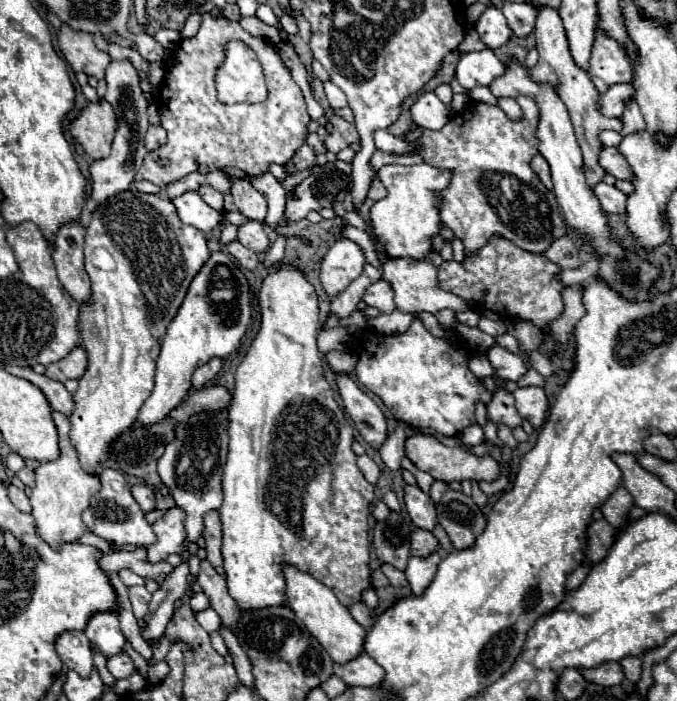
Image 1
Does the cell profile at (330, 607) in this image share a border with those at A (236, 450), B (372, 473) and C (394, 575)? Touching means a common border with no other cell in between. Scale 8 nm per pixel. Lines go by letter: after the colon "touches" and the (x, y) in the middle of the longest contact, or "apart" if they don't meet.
A: touches (313, 578)
B: apart
C: apart

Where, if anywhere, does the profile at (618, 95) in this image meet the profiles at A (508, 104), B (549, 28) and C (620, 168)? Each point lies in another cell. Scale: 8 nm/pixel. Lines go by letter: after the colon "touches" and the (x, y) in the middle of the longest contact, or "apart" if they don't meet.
A: apart
B: touches (603, 113)
C: apart

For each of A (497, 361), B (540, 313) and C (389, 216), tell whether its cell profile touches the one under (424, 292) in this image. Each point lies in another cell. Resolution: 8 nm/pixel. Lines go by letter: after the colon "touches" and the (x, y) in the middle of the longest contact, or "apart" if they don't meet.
A: apart
B: touches (449, 291)
C: touches (408, 256)

